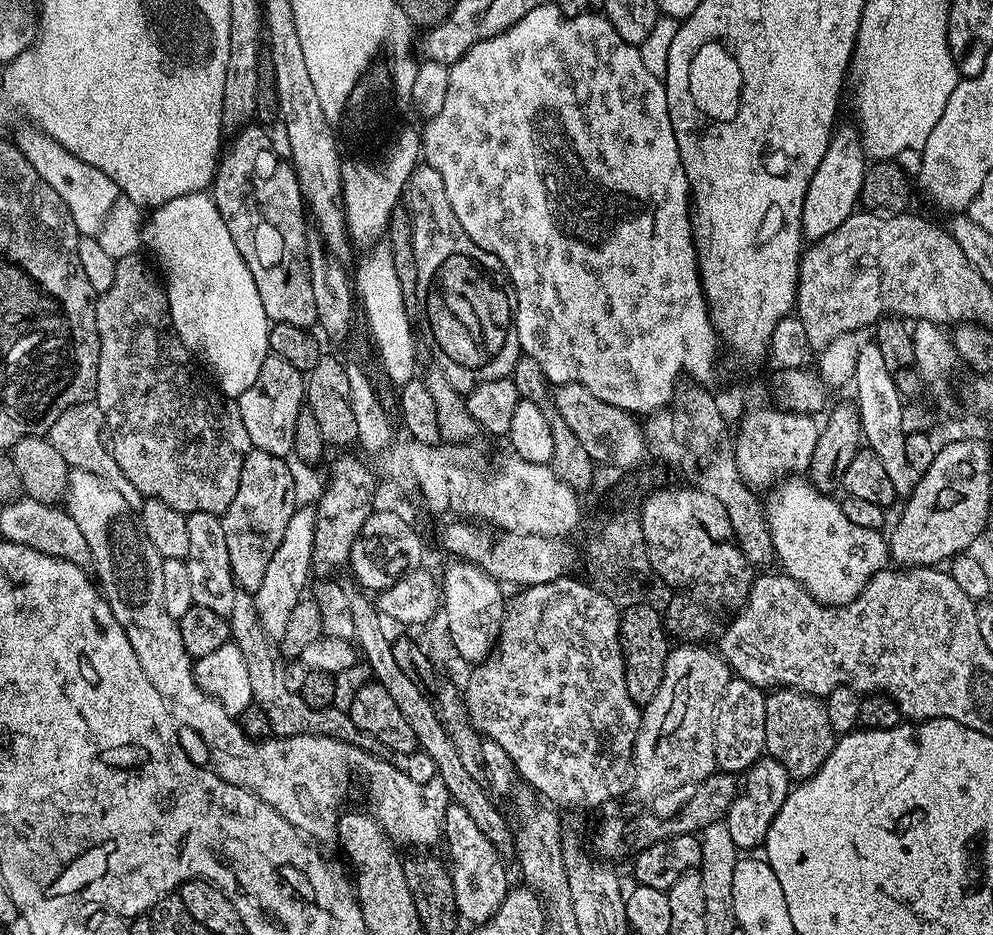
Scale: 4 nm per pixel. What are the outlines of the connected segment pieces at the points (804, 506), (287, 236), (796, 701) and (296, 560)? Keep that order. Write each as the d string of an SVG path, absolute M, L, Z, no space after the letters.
M785 478L767 493L766 515L769 534L772 535L773 550L778 563L790 578L797 580L801 586L820 604L835 606L849 604L859 592L874 578L874 574L889 567L889 541L883 531L854 526L846 514L842 514L840 504L831 495L819 492L812 481L807 478Z
M256 122L239 129L233 136L236 137L232 145L229 148L227 145L219 157L216 178L210 184L210 195L216 201L218 214L222 214L222 222L226 222L226 230L230 230L230 238L234 238L234 246L238 246L238 254L242 254L246 266L250 266L250 274L254 274L254 286L258 286L262 307L266 309L269 321L311 329L316 324L316 311L308 265L310 225L304 221L306 201L300 190L296 169L283 155L280 157L276 153L267 130L259 128Z
M777 687L764 697L766 702L766 738L764 750L782 766L793 781L808 780L830 758L838 739L832 733L832 720L823 699L798 692L795 688Z
M297 507L296 513L286 522L286 534L282 534L282 542L278 542L278 550L274 550L274 558L270 558L270 566L262 577L262 586L254 593L256 609L270 638L279 641L286 634L290 614L294 606L305 595L304 587L308 584L308 571L314 568L312 551L314 550L314 530L316 529L315 507Z

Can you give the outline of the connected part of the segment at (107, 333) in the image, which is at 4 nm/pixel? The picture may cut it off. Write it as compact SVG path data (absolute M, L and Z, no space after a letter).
M135 254L117 260L114 283L110 290L99 293L96 302L100 357L94 396L104 409L114 462L122 466L122 474L149 500L161 500L185 514L222 514L238 494L244 459L253 451L250 434L246 434L239 403L213 387L199 367L188 364L194 356L172 330L167 291L157 273L152 273L139 258Z

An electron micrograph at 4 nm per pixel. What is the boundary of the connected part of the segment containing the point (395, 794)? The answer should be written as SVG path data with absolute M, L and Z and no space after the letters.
M74 468L68 473L68 489L64 492L62 504L70 518L74 518L74 522L78 524L78 530L82 530L86 546L90 546L90 564L91 567L96 567L95 579L98 581L99 591L110 606L114 618L118 618L122 630L126 630L126 638L130 638L130 646L134 646L134 654L138 654L138 666L142 666L142 674L150 678L150 686L158 690L177 725L181 729L189 728L208 747L208 752L216 763L214 771L217 776L234 786L248 789L259 800L269 804L275 812L282 814L282 818L294 825L297 832L316 842L337 839L338 817L342 812L340 803L343 802L344 791L351 786L352 780L368 788L367 807L393 841L401 845L428 846L431 840L439 841L443 837L444 811L449 806L450 797L447 786L439 778L424 785L414 782L403 767L395 768L390 761L383 760L383 755L367 752L358 745L347 744L338 738L273 735L266 740L251 740L242 730L239 719L226 714L222 702L218 702L198 686L194 657L182 643L180 622L170 618L170 613L166 610L166 598L162 594L162 566L165 559L158 554L158 550L154 550L150 538L146 538L137 513L130 506L126 506L126 498L122 498L118 490L110 490L110 486L106 486L106 482L98 478L98 474Z

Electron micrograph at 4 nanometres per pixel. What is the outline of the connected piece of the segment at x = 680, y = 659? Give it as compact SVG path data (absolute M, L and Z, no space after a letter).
M684 642L681 648L673 647L664 663L664 675L655 685L656 693L652 701L642 708L640 729L632 755L632 776L634 788L644 796L656 796L659 792L672 792L687 789L689 786L705 780L707 776L717 771L714 758L714 722L716 707L726 690L726 686L734 678L734 673L728 667L719 651L700 648L699 643Z

